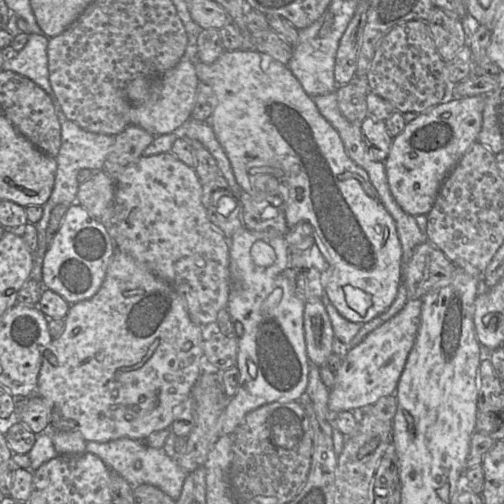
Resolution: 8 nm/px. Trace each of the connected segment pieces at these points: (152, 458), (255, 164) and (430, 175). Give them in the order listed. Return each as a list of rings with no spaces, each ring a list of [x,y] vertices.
[[[171,429],[151,433],[145,441],[130,438],[118,438],[107,442],[89,441],[84,452],[98,456],[111,470],[123,477],[133,488],[142,484],[158,487],[177,502],[180,498],[187,473],[174,458],[163,450]]]
[[[254,49],[246,51],[226,51],[212,64],[196,61],[195,70],[199,81],[211,87],[216,96],[217,104],[211,116],[210,124],[230,160],[236,181],[242,191],[247,193],[260,192],[254,189],[255,185],[253,185],[253,179],[257,179],[259,174],[270,174],[276,177],[279,182],[280,196],[283,198],[284,202],[285,219],[288,228],[293,228],[298,223],[307,222],[311,224],[314,232],[326,246],[327,252],[332,259],[333,270],[324,288],[324,292],[340,315],[351,322],[363,325],[387,311],[395,300],[398,288],[402,283],[402,247],[397,234],[395,221],[382,203],[377,190],[370,181],[368,173],[350,159],[338,132],[320,114],[313,99],[304,91],[288,65],[284,65],[273,59],[270,55]]]
[[[485,95],[442,101],[406,123],[404,130],[393,138],[384,161],[391,194],[409,215],[427,215],[439,189],[477,138],[482,128]]]

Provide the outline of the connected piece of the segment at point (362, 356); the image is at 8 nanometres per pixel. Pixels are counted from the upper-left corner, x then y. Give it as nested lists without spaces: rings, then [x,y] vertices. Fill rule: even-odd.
[[[421,299],[408,300],[400,312],[368,333],[358,345],[348,351],[335,373],[334,386],[329,391],[328,408],[331,414],[371,406],[383,396],[395,395],[399,378],[418,333],[421,305]]]

